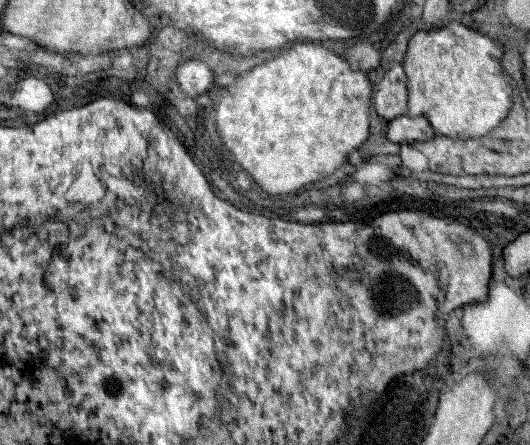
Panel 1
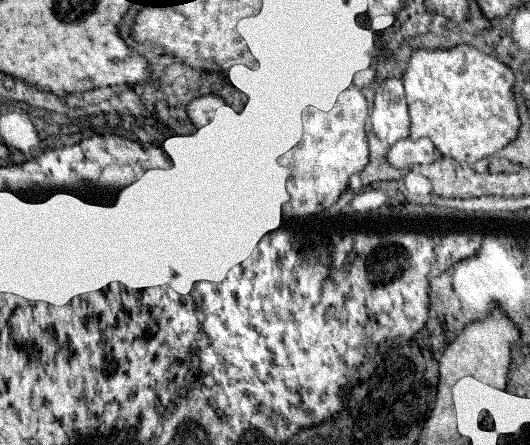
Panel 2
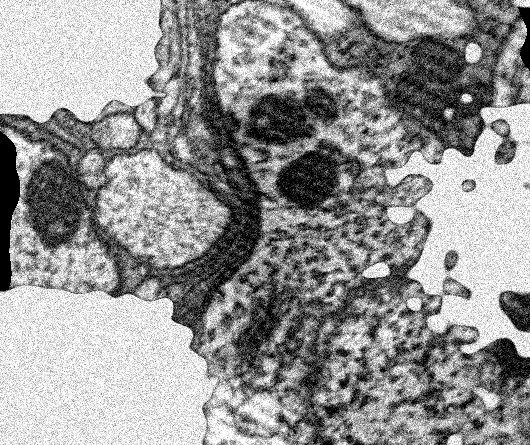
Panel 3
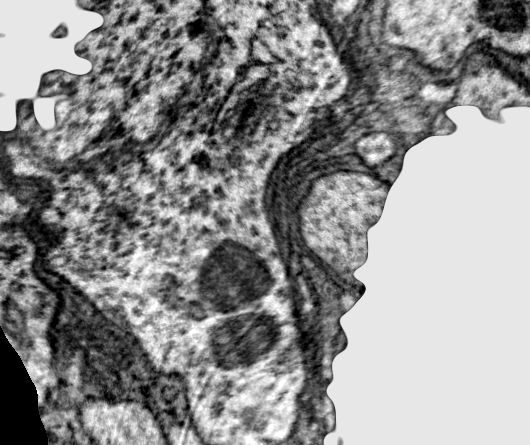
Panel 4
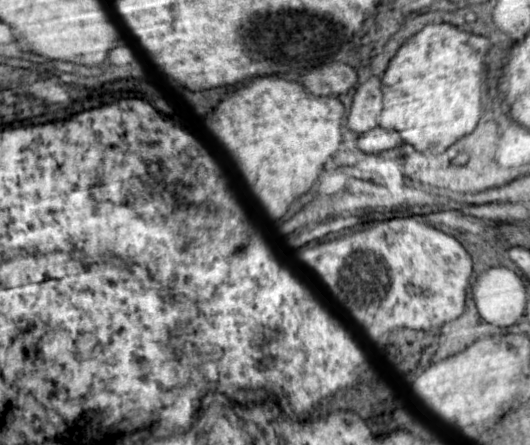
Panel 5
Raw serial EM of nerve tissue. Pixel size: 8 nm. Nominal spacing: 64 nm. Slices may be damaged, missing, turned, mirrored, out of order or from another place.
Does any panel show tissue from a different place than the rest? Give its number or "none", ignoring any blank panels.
none

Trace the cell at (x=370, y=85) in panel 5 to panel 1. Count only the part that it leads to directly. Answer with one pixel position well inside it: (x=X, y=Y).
(x=392, y=98)

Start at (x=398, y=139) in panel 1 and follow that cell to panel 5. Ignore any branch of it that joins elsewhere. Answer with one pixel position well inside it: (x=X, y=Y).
(x=372, y=142)

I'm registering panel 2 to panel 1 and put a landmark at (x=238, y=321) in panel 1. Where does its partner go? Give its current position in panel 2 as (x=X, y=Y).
(x=233, y=302)

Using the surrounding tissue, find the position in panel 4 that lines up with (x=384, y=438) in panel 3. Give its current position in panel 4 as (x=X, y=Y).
(x=152, y=1)

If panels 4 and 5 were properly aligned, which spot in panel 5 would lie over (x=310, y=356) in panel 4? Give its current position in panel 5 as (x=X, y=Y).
(x=383, y=217)

